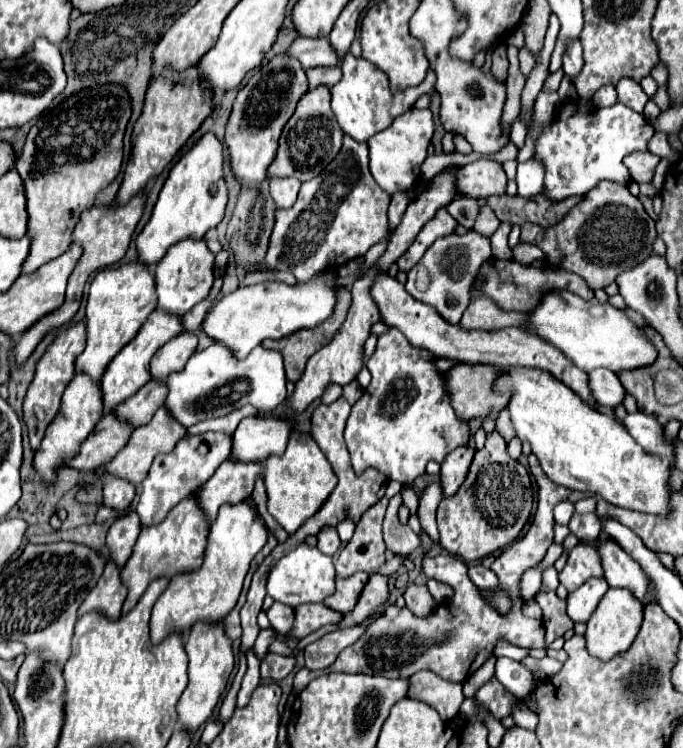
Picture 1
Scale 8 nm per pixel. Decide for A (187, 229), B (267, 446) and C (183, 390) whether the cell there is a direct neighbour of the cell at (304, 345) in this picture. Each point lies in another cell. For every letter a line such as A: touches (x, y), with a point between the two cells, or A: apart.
A: apart
B: apart
C: touches (282, 358)

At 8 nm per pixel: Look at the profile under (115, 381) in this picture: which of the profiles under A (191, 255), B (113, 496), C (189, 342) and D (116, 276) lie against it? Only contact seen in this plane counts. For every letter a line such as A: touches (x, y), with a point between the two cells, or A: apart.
A: touches (167, 313)
B: apart
C: touches (157, 350)
D: touches (127, 343)

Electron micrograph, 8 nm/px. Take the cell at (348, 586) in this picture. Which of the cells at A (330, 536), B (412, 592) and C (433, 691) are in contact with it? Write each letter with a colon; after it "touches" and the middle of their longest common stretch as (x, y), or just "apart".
A: apart
B: apart
C: apart

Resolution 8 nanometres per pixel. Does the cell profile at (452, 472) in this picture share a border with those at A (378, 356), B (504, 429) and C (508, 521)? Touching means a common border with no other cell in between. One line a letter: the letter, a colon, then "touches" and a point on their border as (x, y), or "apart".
A: touches (453, 450)
B: apart
C: touches (464, 476)

